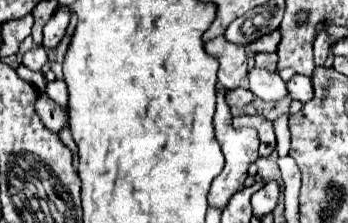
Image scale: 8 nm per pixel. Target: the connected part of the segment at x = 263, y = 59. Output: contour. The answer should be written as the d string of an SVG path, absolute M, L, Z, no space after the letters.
M256 54L254 56L256 60L256 68L266 68L266 70L276 70L276 62L278 62L278 56L276 54Z

